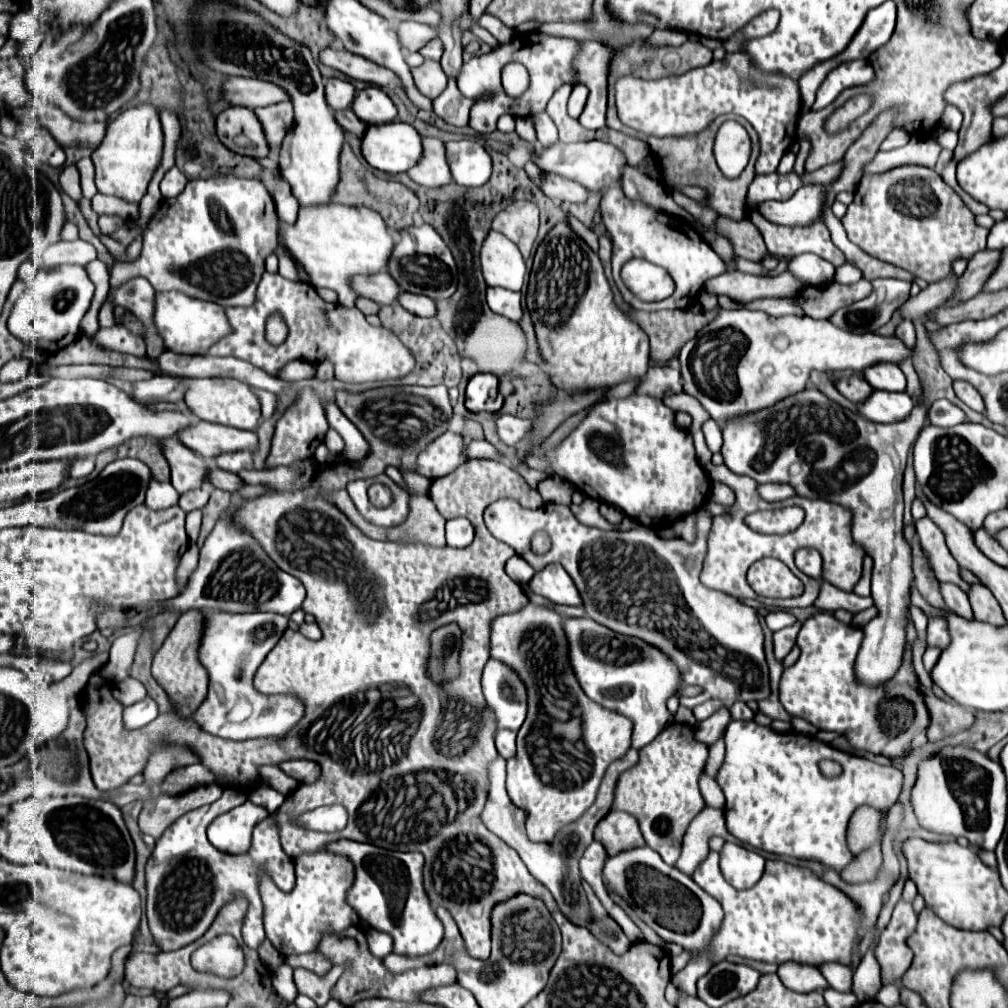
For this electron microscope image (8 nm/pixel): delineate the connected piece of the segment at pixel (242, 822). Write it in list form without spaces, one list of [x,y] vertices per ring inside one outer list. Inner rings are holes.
[[[247,800],[241,806],[217,816],[207,828],[207,838],[221,852],[243,854],[249,850],[253,826],[267,816],[269,812],[265,808]]]

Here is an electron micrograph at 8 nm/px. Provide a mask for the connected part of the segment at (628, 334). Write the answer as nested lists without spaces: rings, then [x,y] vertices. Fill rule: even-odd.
[[[567,222],[555,224],[535,252],[527,308],[535,322],[541,356],[551,366],[549,376],[567,392],[603,388],[627,378],[641,378],[649,364],[649,338],[613,300],[603,264]]]

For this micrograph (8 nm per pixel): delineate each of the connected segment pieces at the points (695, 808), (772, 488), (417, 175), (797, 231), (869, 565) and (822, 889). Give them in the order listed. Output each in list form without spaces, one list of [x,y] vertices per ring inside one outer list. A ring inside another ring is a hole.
[[[673,722],[651,744],[647,744],[639,750],[639,762],[631,770],[623,772],[623,776],[617,782],[613,810],[625,810],[631,816],[635,816],[640,830],[645,836],[647,846],[653,848],[655,852],[659,852],[659,856],[669,866],[675,866],[675,862],[681,856],[681,842],[683,842],[685,830],[691,824],[693,816],[699,814],[707,806],[703,796],[701,796],[701,790],[699,790],[699,776],[705,768],[708,754],[709,746],[703,742],[697,742],[693,738],[693,726]]]
[[[763,484],[759,486],[759,494],[767,500],[767,502],[775,502],[775,500],[783,500],[783,498],[791,498],[795,496],[795,488],[787,486],[787,484]]]
[[[423,138],[423,158],[409,172],[409,178],[425,188],[441,188],[453,182],[445,156],[445,144],[437,138]]]
[[[759,212],[751,214],[751,222],[759,228],[765,238],[767,250],[773,256],[799,256],[805,252],[813,252],[823,260],[829,260],[833,266],[841,266],[845,262],[843,252],[831,241],[827,226],[823,222],[815,222],[813,226],[775,226],[765,220]]]
[[[867,554],[863,560],[863,571],[859,582],[853,589],[853,592],[861,597],[867,597],[871,595],[871,576],[873,569],[873,560]]]
[[[709,852],[691,878],[711,894],[725,912],[723,924],[705,950],[705,956],[713,964],[725,960],[729,954],[773,964],[849,964],[857,934],[857,908],[843,892],[821,882],[811,870],[785,864],[783,860],[767,860],[765,874],[753,888],[735,890],[721,874],[719,854]]]

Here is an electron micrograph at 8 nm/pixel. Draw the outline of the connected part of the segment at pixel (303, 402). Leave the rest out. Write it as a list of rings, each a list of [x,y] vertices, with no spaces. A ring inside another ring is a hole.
[[[303,390],[299,400],[291,408],[287,408],[285,414],[281,416],[281,420],[277,422],[271,454],[267,458],[267,468],[275,468],[275,466],[281,466],[281,464],[289,466],[295,460],[313,458],[315,446],[319,446],[323,442],[327,430],[329,430],[329,422],[325,418],[325,410],[323,410],[319,398],[315,396],[313,390]]]

